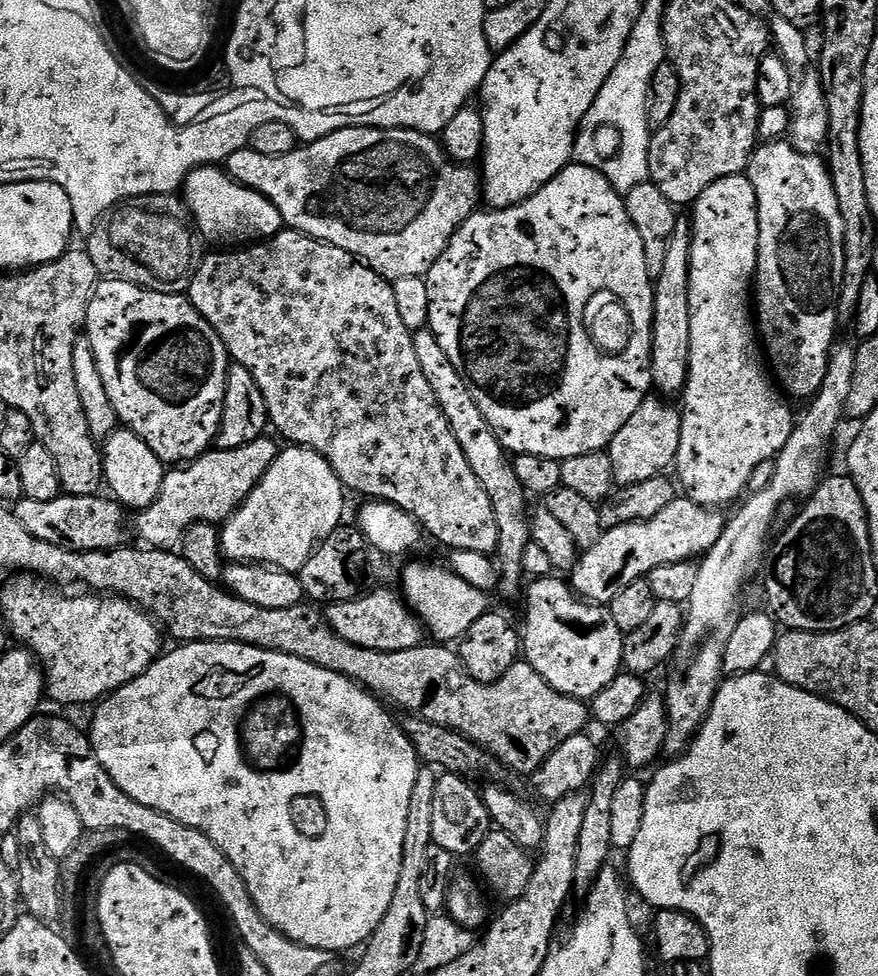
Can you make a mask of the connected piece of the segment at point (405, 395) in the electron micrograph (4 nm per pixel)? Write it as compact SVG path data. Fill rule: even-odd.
M281 230L271 240L256 242L239 250L224 251L228 252L220 252L217 256L205 255L199 261L186 295L198 310L198 314L202 314L206 322L210 322L218 338L222 338L229 357L235 363L246 366L250 374L254 374L254 382L258 382L258 390L262 390L262 398L266 398L269 425L273 429L276 427L288 439L289 445L313 448L315 452L322 454L322 458L330 462L330 466L338 474L338 478L349 493L357 492L360 496L368 496L364 498L398 506L403 512L413 516L417 525L427 535L429 532L438 543L445 544L448 550L495 553L494 506L490 506L490 498L486 490L482 490L482 482L478 482L474 470L470 470L470 462L466 462L466 454L462 454L462 446L458 446L458 438L454 438L454 430L450 430L450 422L446 422L434 398L434 390L430 390L430 382L426 382L426 374L422 374L422 365L414 354L413 329L408 328L403 314L400 313L400 300L392 289L395 287L364 261L357 260L338 246L316 240L305 232Z

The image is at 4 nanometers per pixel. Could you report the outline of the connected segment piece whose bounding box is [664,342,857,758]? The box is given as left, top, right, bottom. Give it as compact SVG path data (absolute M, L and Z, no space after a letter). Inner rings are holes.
M855 343L833 344L832 352L828 355L826 378L822 378L822 386L815 396L807 401L805 408L808 409L801 416L799 413L786 446L782 446L776 456L774 478L770 478L770 486L766 486L766 490L751 493L735 509L737 512L730 516L724 525L722 538L718 538L718 542L714 542L711 550L704 553L699 561L698 582L686 605L684 636L697 640L700 649L697 650L692 665L669 686L668 692L666 691L668 733L664 752L670 754L669 757L679 756L692 743L712 708L716 691L725 679L724 651L732 633L732 625L736 623L741 611L740 595L744 592L744 583L751 578L752 571L760 564L760 559L766 556L766 549L773 535L772 527L776 524L780 507L791 500L803 501L811 497L820 481L825 479L824 467L828 464L828 447L836 436L840 419L845 419L848 411L850 389L854 382L856 350Z

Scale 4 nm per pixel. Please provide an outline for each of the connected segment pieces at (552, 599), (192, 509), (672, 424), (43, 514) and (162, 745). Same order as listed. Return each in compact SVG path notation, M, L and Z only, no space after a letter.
M553 574L527 585L528 613L522 624L522 656L554 690L575 700L591 702L624 668L624 637L610 610L593 604L573 590L567 579Z
M271 435L260 436L254 442L237 448L209 450L196 460L165 471L162 490L150 507L143 509L134 524L134 532L153 550L176 550L184 540L184 531L195 524L223 525L236 512L258 486L280 455L281 445L276 445Z
M649 394L642 406L634 410L630 422L626 422L626 426L614 434L606 451L610 466L614 466L614 478L619 487L634 486L634 482L646 482L646 478L663 476L675 465L680 441L681 409L672 404L675 403L659 395Z
M61 494L50 502L34 502L21 498L15 501L14 511L18 522L22 522L22 526L26 526L30 534L34 534L34 538L42 538L42 542L50 542L50 546L58 546L71 552L109 552L129 543L130 528L129 525L128 528L124 525L125 509L115 499L104 494Z
M184 642L176 646L173 652L167 652L165 651L163 655L157 658L138 678L134 678L129 684L122 686L117 692L113 692L112 695L105 696L95 705L96 717L92 720L92 728L90 727L90 739L96 760L104 767L109 778L126 795L134 798L134 802L142 802L142 806L150 806L150 810L158 810L162 814L182 822L182 826L202 830L202 834L206 834L206 838L210 838L210 842L214 842L214 846L218 846L218 850L222 850L222 854L226 854L226 858L230 858L230 866L234 866L234 870L238 870L242 882L246 882L246 890L250 894L254 906L258 906L262 918L266 918L266 922L270 922L270 926L274 926L286 938L290 938L302 946L314 946L318 950L333 954L344 952L347 948L357 947L356 949L359 949L371 938L374 930L378 930L378 922L382 922L382 918L386 918L386 910L390 910L390 898L394 898L394 886L398 886L398 874L402 870L402 842L406 838L406 813L410 811L410 794L414 791L414 782L418 771L416 751L410 742L410 738L406 738L403 727L398 723L398 720L395 720L387 712L389 709L367 688L360 687L356 681L348 679L340 672L322 670L318 666L314 666L302 658L294 658L290 654L271 652L254 646L231 644L230 642L218 642L216 644Z

